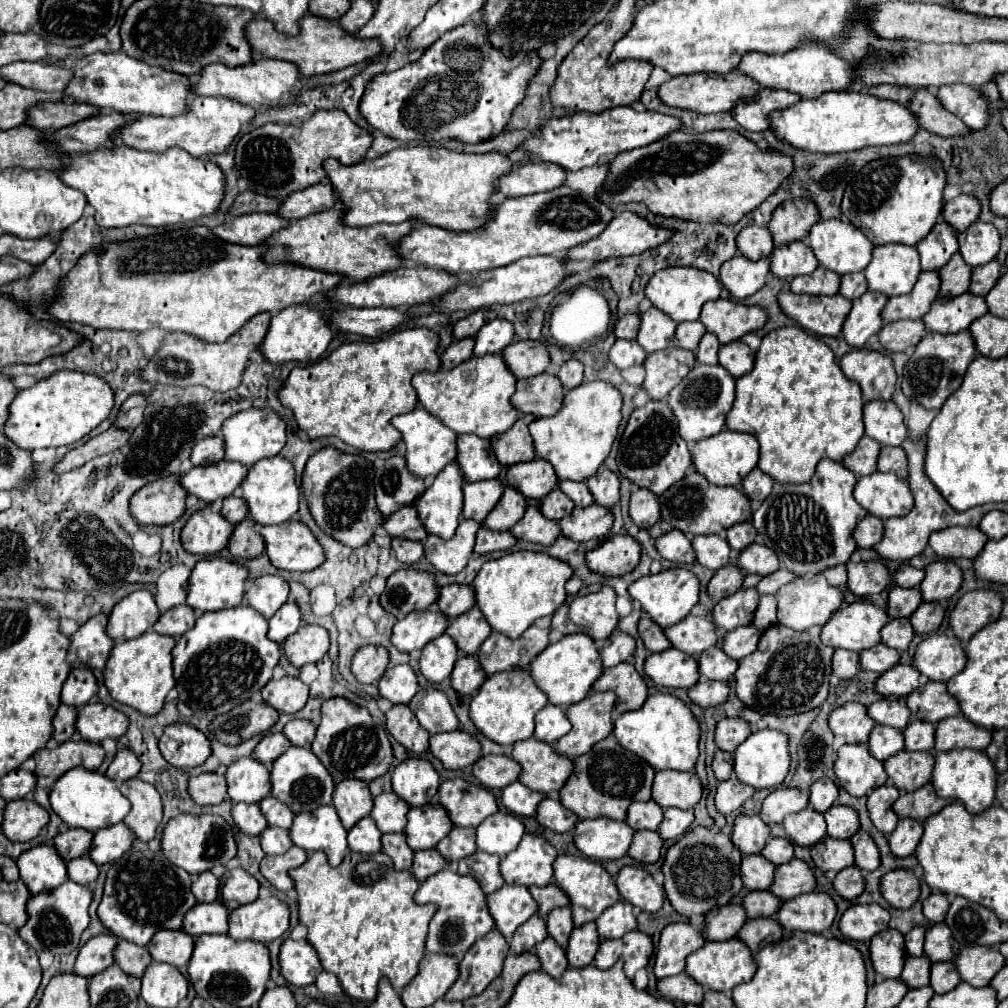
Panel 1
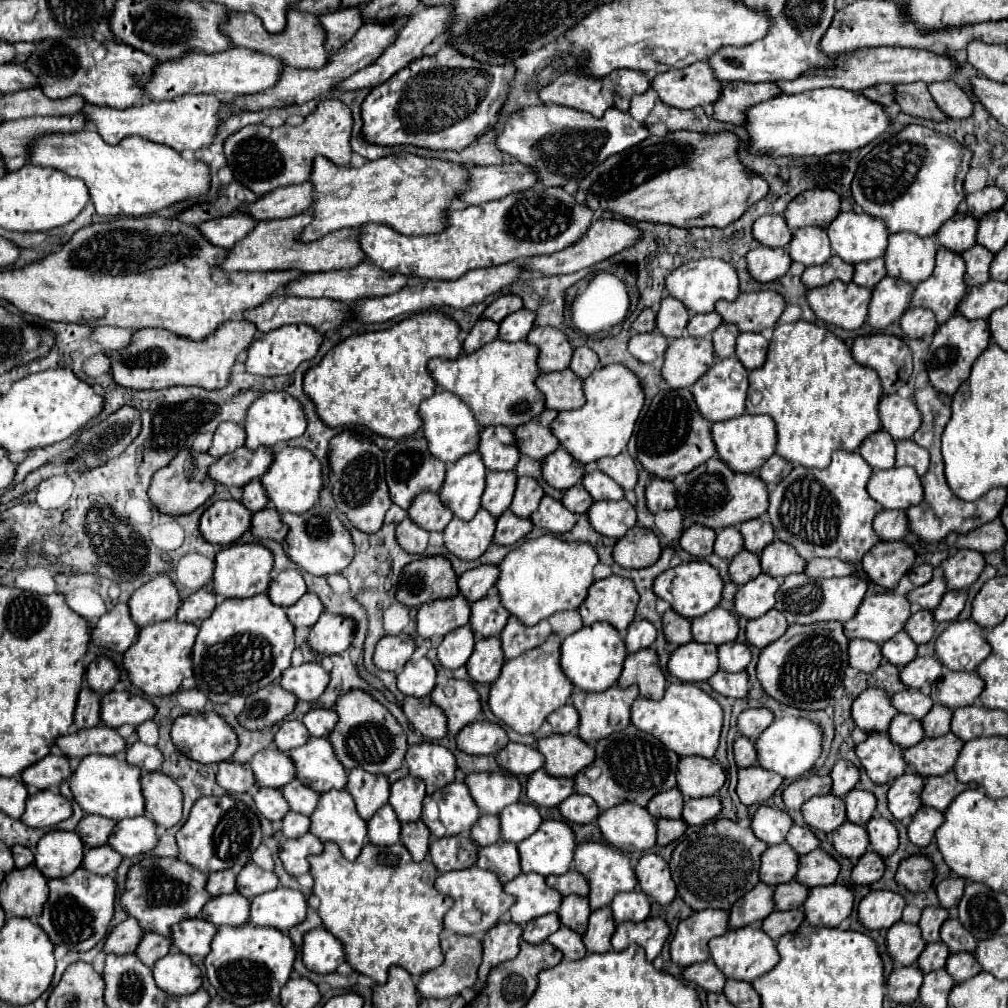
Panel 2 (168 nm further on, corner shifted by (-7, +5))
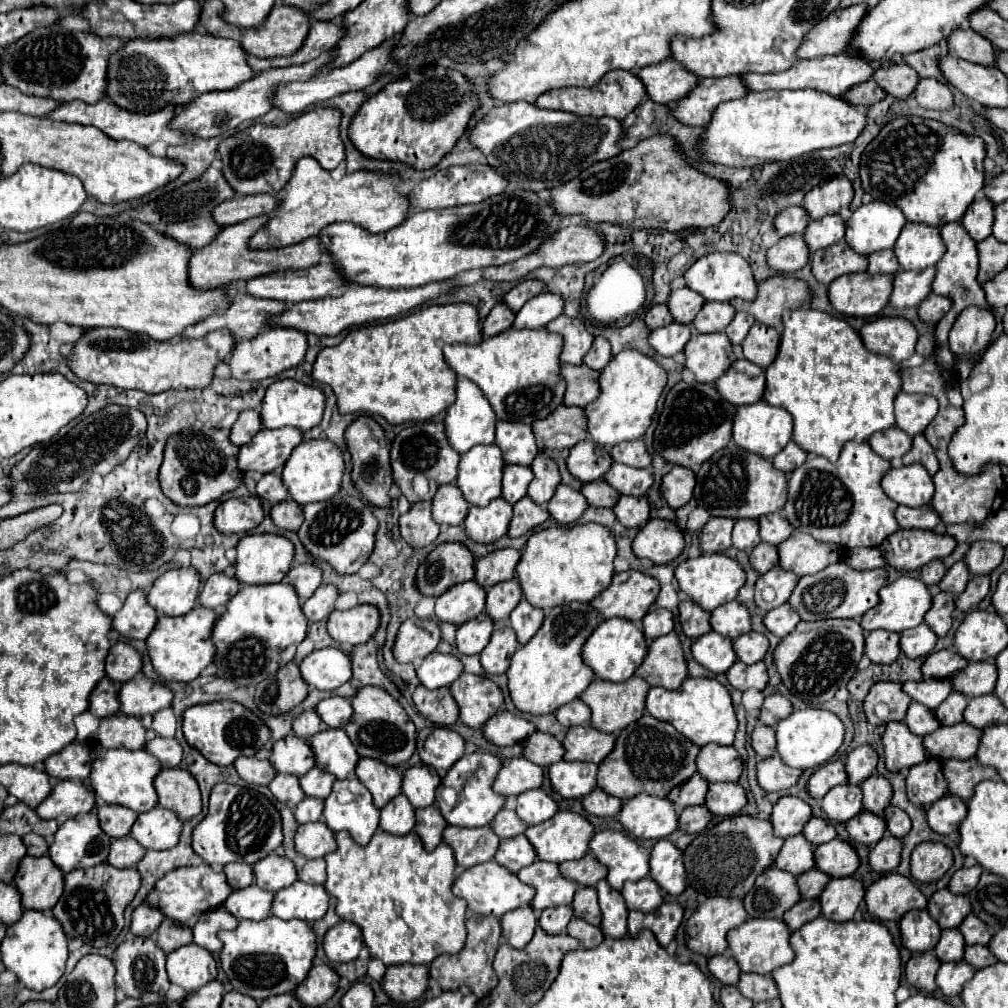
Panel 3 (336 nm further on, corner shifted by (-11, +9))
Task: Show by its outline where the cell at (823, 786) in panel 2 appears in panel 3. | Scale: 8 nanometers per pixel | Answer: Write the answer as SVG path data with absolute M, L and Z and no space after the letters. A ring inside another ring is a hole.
M830 761L824 763L822 767L818 767L816 773L812 773L812 777L808 779L808 795L814 799L822 799L832 787L846 783L846 771L844 771L844 763L842 761Z

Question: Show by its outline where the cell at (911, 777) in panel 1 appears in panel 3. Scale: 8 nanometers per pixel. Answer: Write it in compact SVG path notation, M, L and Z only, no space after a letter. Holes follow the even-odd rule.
M966 723L938 727L934 733L924 737L924 749L930 757L948 761L948 759L970 759L978 749L978 739L982 731Z

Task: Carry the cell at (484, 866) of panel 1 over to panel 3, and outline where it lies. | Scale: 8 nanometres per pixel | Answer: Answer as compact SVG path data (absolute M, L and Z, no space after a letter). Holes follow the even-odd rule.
M516 835L512 839L500 841L500 847L494 859L510 873L518 873L522 867L532 865L536 855L534 855L534 849L530 847L530 841L524 835Z

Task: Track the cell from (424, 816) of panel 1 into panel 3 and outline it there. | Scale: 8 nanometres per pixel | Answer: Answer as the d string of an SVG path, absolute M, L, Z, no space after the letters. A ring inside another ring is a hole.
M478 749L478 751L472 753L465 753L450 768L441 780L435 799L435 804L441 810L444 819L448 821L448 825L484 827L494 819L494 815L502 809L502 805L506 801L506 799L502 799L502 795L498 795L490 789L490 781L494 781L494 775L498 773L498 767L500 767L498 757Z

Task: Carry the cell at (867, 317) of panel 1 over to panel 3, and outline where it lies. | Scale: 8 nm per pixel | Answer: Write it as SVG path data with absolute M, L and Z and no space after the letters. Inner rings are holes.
M934 267L926 271L898 271L894 275L894 289L888 305L894 309L918 307L918 303L930 293L934 271Z

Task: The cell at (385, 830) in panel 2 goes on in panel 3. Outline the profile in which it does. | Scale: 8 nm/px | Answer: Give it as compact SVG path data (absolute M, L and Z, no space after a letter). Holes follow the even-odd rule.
M404 795L394 797L384 809L380 809L380 829L392 835L406 835L414 827L414 809Z

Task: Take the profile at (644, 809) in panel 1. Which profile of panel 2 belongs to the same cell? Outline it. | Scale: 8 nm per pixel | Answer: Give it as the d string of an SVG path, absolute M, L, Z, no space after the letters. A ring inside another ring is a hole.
M678 789L662 791L648 803L648 811L654 817L666 817L666 819L680 819L682 817L682 807L684 807L684 795Z

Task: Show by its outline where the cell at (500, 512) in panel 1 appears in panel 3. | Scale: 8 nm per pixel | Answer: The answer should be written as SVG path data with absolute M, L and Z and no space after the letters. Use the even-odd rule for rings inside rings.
M538 453L536 459L532 461L532 471L534 471L534 479L528 485L528 497L536 505L544 505L546 501L550 501L550 497L554 495L560 483L558 467L550 457L546 457L544 453Z

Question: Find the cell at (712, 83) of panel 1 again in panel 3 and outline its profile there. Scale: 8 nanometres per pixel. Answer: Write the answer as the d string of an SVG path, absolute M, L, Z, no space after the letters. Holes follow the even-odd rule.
M672 59L654 67L644 67L638 77L646 85L650 99L662 105L676 105L678 99L684 99L684 95L688 95L688 91L692 91L700 81L698 75Z

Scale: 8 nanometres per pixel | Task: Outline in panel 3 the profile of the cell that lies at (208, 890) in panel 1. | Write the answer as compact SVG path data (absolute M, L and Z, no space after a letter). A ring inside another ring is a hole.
M228 863L224 867L224 873L226 873L226 879L228 879L228 883L230 883L232 889L248 887L254 881L252 867L246 865L246 863Z

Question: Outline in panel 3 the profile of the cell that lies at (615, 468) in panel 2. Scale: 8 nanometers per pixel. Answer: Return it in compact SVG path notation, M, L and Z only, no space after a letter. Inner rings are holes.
M642 439L618 443L616 447L612 447L610 457L612 457L612 461L624 463L628 467L638 467L638 469L648 469L650 467L650 455L648 455Z

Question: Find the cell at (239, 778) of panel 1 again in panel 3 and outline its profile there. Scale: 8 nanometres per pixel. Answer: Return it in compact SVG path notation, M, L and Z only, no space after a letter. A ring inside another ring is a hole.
M286 735L274 743L270 763L276 769L276 773L302 777L306 771L314 767L312 755L314 753L310 751L308 741L298 739L296 735ZM300 767L306 767L306 769L300 769Z

